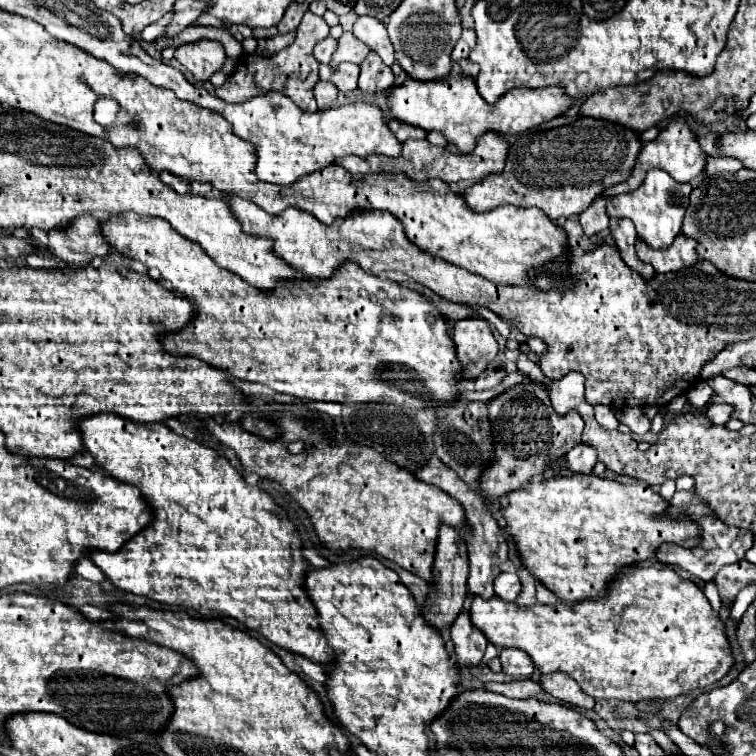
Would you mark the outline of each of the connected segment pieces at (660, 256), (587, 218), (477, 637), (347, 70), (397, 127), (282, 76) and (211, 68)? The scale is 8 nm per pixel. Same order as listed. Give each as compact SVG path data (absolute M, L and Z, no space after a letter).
M678 234L672 246L666 246L664 250L652 250L652 246L648 246L644 240L638 240L636 254L640 260L652 264L656 272L674 272L696 264L698 256L694 246L696 246L694 238Z
M596 198L582 214L580 214L580 224L584 228L586 236L598 234L606 228L610 228L610 218L606 214L606 198Z
M464 604L462 612L452 624L452 642L460 664L466 664L466 662L480 664L488 640L484 638L484 634L480 634L480 630L476 630L476 626L472 626L472 620L468 618L468 610L470 610L470 604Z
M342 62L338 70L332 70L332 68L326 66L326 64L320 64L319 66L320 80L330 80L330 82L334 82L340 92L356 90L358 74L360 74L360 68L358 68L356 64L352 64L352 62Z
M390 120L388 126L400 142L406 142L410 138L426 138L426 134L428 134L426 130L420 130L416 126L404 126L404 122L396 122L396 120Z
M306 12L298 30L296 30L296 40L294 40L292 46L280 50L278 54L274 54L270 58L262 58L262 56L256 56L256 54L242 56L236 62L234 74L226 80L226 84L216 88L216 96L224 102L238 104L238 102L246 102L248 98L254 98L256 94L260 94L260 88L262 88L262 92L272 92L274 90L274 92L286 94L304 112L316 112L318 106L316 106L312 88L318 82L318 60L312 56L312 48L322 38L328 38L328 32L330 32L330 28L324 22L324 18L320 18L312 12Z
M198 40L194 44L184 44L184 46L176 48L174 58L182 66L186 66L196 80L206 82L216 70L222 68L226 54L224 54L224 46L220 42Z

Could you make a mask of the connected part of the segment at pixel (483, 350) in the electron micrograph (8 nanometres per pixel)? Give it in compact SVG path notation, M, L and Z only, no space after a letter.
M466 318L454 324L454 342L458 360L462 362L460 376L466 380L478 378L498 354L498 342L486 320Z

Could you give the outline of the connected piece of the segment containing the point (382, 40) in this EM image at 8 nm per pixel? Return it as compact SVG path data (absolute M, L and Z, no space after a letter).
M360 16L354 22L352 34L360 42L364 42L372 52L376 52L386 66L392 66L396 62L394 50L392 50L392 42L388 40L388 34L386 34L386 26L382 22L378 22L376 18Z

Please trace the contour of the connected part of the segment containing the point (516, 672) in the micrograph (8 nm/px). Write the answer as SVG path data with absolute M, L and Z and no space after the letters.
M502 648L500 650L502 670L512 678L530 678L534 674L534 662L528 654L516 650L516 648Z

